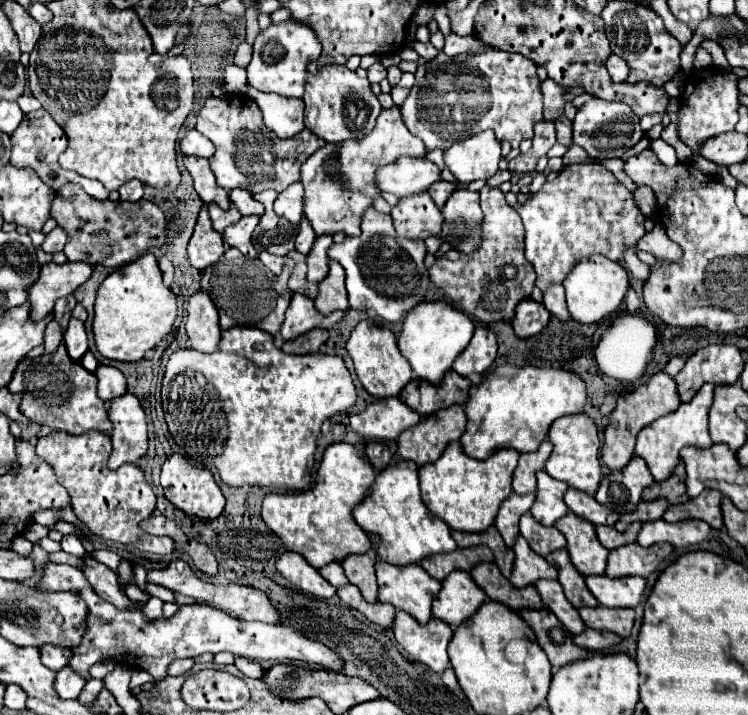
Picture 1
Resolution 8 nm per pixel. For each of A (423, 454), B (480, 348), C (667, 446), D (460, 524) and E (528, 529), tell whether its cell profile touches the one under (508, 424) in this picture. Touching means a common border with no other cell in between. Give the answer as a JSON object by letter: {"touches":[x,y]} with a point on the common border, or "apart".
{"A":{"touches":[465,421]},"B":{"touches":[488,369]},"C":"apart","D":{"touches":[490,455]},"E":"apart"}

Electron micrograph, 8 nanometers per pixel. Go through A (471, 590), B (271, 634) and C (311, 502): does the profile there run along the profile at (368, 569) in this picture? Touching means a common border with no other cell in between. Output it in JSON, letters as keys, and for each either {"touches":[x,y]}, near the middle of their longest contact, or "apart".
{"A":"apart","B":"apart","C":{"touches":[356,554]}}

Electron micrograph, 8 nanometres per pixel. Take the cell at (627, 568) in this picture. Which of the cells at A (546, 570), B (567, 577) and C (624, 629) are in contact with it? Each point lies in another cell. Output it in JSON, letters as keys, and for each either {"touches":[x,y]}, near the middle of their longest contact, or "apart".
{"A":"apart","B":"apart","C":"apart"}

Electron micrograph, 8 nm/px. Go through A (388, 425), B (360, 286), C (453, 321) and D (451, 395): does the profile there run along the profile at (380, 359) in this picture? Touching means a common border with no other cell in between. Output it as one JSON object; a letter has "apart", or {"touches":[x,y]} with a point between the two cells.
{"A":{"touches":[387,396]},"B":{"touches":[383,322]},"C":{"touches":[404,357]},"D":{"touches":[405,384]}}

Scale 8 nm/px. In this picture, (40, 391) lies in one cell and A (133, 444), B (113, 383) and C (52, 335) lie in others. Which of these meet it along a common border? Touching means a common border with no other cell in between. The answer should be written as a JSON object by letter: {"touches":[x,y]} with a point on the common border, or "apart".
{"A":{"touches":[109,419]},"B":{"touches":[97,389]},"C":{"touches":[54,351]}}

